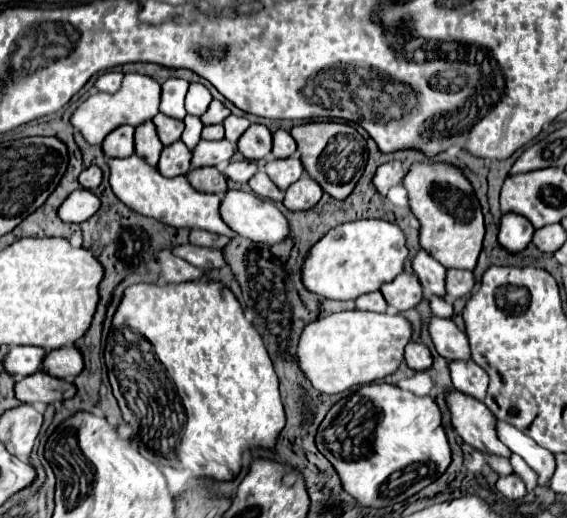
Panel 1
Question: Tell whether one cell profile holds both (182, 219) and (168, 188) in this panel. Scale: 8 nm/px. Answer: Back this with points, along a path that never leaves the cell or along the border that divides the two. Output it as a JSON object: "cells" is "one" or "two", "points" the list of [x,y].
{"cells":"one","points":[[180,200]]}

